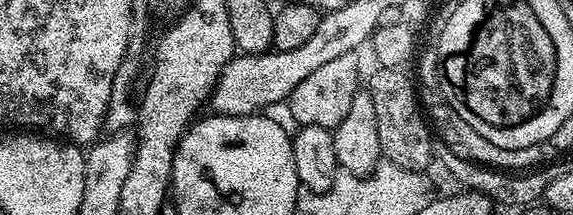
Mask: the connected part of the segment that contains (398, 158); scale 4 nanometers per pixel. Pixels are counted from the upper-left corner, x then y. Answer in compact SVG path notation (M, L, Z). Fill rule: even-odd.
M377 66L369 81L366 81L366 90L374 97L374 113L377 114L378 139L381 142L381 156L389 163L398 165L402 169L410 169L411 172L425 172L429 164L432 165L435 156L434 137L427 123L418 98L415 82L405 74L406 71L397 67Z

